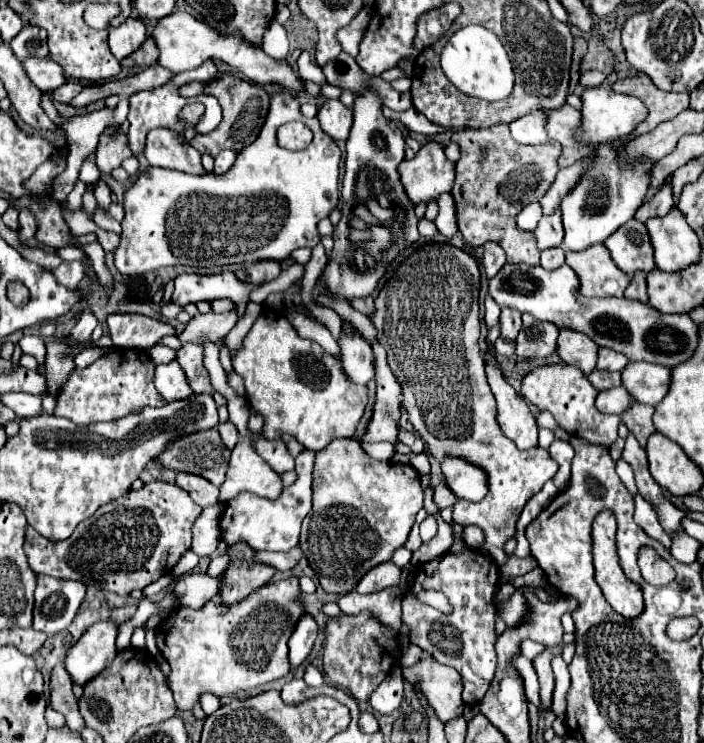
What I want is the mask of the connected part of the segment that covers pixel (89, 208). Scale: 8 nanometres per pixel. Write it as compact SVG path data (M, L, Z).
M90 183L86 184L86 191L83 195L83 207L86 210L86 212L88 213L90 219L93 219L93 213L97 207L97 202L96 199L94 197L94 193L91 190L91 185Z

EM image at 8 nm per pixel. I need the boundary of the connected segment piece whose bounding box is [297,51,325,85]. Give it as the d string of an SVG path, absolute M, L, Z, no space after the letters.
M303 51L301 57L299 57L299 61L297 61L297 73L299 73L301 79L309 79L309 81L315 81L319 85L325 85L325 77L323 77L321 67L311 61L311 57L309 57L307 51Z

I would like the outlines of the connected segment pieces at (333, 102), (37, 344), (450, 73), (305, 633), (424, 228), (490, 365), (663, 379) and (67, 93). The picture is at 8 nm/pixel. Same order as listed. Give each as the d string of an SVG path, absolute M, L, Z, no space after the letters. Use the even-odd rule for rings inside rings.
M327 99L319 113L317 119L321 123L321 129L331 135L335 141L345 141L351 131L353 123L353 109L345 107L339 99Z
M25 335L19 339L19 347L23 353L33 355L39 363L45 361L45 341L39 335Z
M469 25L459 29L443 47L441 53L441 67L447 79L465 95L479 97L485 101L499 101L513 93L515 87L515 73L513 65L507 57L503 43L495 37L495 33L487 31L479 25Z
M303 615L301 621L297 623L291 639L289 639L289 663L291 667L299 667L301 663L305 663L305 659L309 657L315 637L319 633L319 627L315 623L315 619L311 615Z
M419 219L419 233L421 233L421 239L423 241L433 241L435 235L437 235L437 227L433 221L427 221L427 219Z
M489 343L485 353L485 373L489 387L497 401L497 423L501 431L519 447L533 449L537 445L537 425L527 401L505 381L493 343Z
M629 363L623 369L623 387L639 401L657 405L669 391L671 369L653 363Z
M67 81L65 85L61 85L61 89L53 91L53 99L59 103L69 103L83 87L77 81Z

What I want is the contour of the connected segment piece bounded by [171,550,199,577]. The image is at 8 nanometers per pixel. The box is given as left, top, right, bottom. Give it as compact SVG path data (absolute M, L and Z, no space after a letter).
M191 550L187 551L173 567L171 573L178 577L186 572L191 572L199 563L199 557Z

